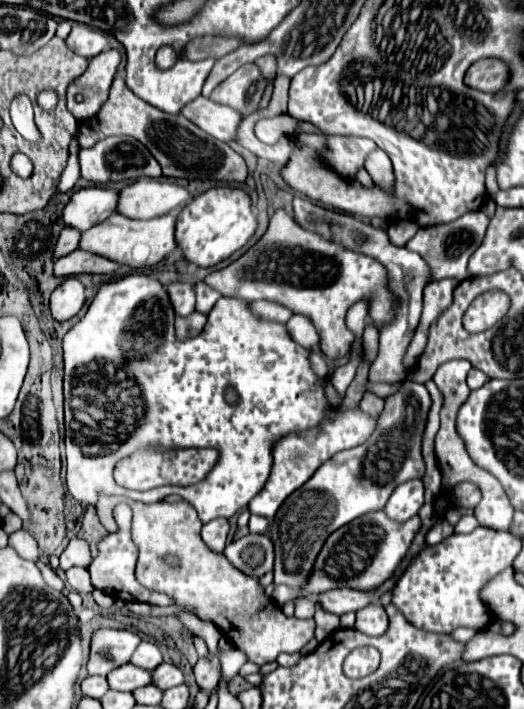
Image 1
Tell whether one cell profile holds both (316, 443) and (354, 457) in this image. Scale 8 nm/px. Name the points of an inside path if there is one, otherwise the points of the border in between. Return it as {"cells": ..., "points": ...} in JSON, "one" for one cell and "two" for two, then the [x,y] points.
{"cells":"two","points":[[306,482],[323,462],[329,461],[329,458],[337,455],[337,452],[360,446],[363,442],[366,442],[367,438],[376,430],[377,425]]}

